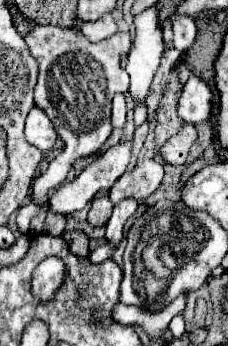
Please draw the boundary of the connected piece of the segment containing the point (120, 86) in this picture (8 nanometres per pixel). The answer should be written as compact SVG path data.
M36 26L26 36L26 46L30 48L30 54L36 58L40 68L38 84L34 90L34 102L48 114L48 118L56 128L56 134L66 144L64 150L50 162L48 170L40 176L40 182L34 182L32 186L32 198L44 204L44 212L32 220L30 232L40 234L44 216L48 212L50 192L66 180L68 170L78 158L94 156L112 132L110 126L112 98L118 92L128 92L130 76L120 66L120 58L130 50L130 34L122 30L106 40L92 44L76 28Z

